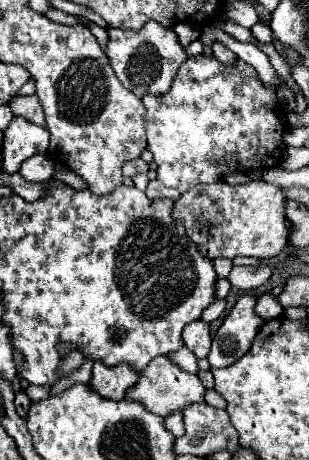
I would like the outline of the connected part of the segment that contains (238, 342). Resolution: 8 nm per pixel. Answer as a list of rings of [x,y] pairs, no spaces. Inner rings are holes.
[[[241,296],[213,336],[213,346],[207,356],[211,368],[227,368],[245,356],[263,322],[255,314],[255,298]]]

